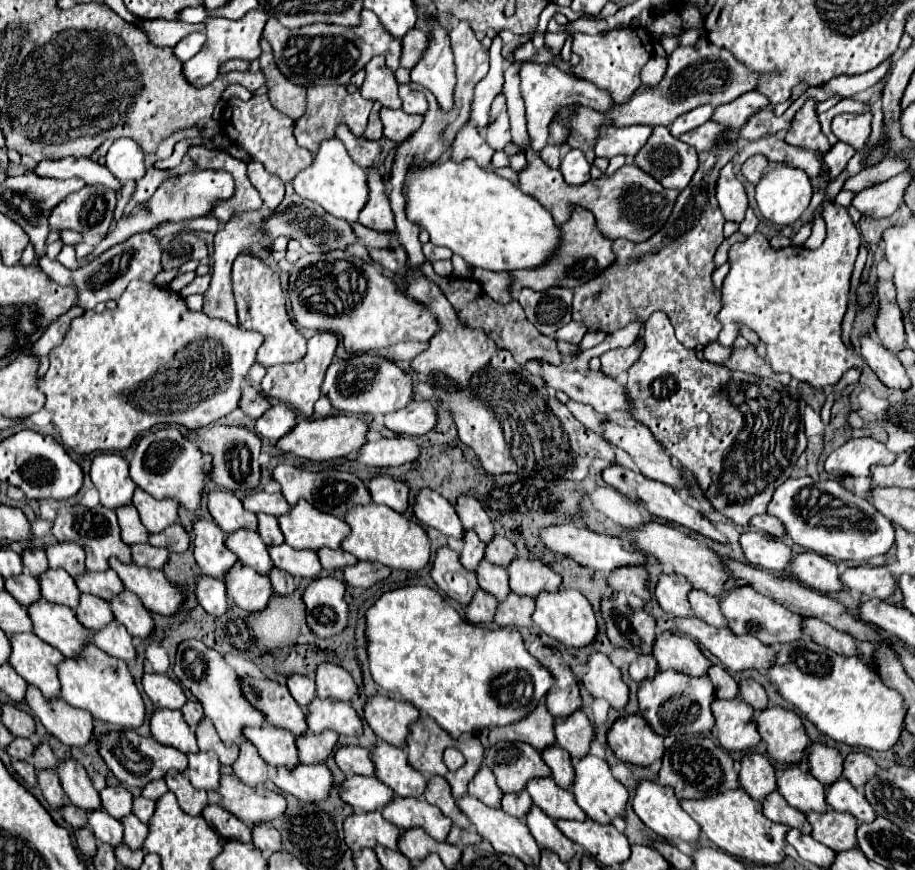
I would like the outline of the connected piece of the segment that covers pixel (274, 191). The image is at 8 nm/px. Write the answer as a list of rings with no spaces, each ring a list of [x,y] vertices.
[[[249,162],[247,174],[249,174],[251,184],[259,190],[265,206],[271,208],[271,210],[275,210],[275,208],[281,204],[283,196],[285,196],[285,186],[283,186],[283,182],[279,180],[279,176],[269,174],[269,172],[263,168],[263,164],[259,164],[259,162]]]

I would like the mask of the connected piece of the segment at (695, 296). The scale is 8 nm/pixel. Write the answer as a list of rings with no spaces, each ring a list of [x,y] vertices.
[[[727,130],[725,138],[711,150],[699,152],[699,168],[691,184],[679,194],[669,222],[655,236],[639,244],[623,238],[613,242],[617,262],[599,278],[575,288],[573,320],[583,322],[589,332],[601,330],[611,334],[633,320],[639,320],[643,330],[653,312],[665,312],[675,328],[677,340],[685,348],[705,346],[717,340],[721,332],[717,314],[723,302],[721,290],[713,286],[711,274],[717,268],[713,256],[723,242],[725,218],[717,206],[715,184],[723,164],[731,162],[737,154],[737,140],[739,130]]]

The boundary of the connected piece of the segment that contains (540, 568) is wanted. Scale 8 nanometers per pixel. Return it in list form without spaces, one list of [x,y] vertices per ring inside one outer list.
[[[515,558],[507,566],[509,574],[509,588],[511,592],[517,592],[519,596],[527,594],[531,598],[537,598],[539,592],[557,592],[561,586],[561,576],[555,574],[549,566],[545,566],[541,560],[525,560]]]

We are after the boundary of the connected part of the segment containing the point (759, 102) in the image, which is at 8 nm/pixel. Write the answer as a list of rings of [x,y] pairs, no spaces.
[[[747,92],[739,96],[737,100],[717,106],[713,112],[713,120],[723,124],[725,128],[739,128],[745,124],[747,118],[751,118],[755,112],[767,108],[771,102],[761,92]]]

